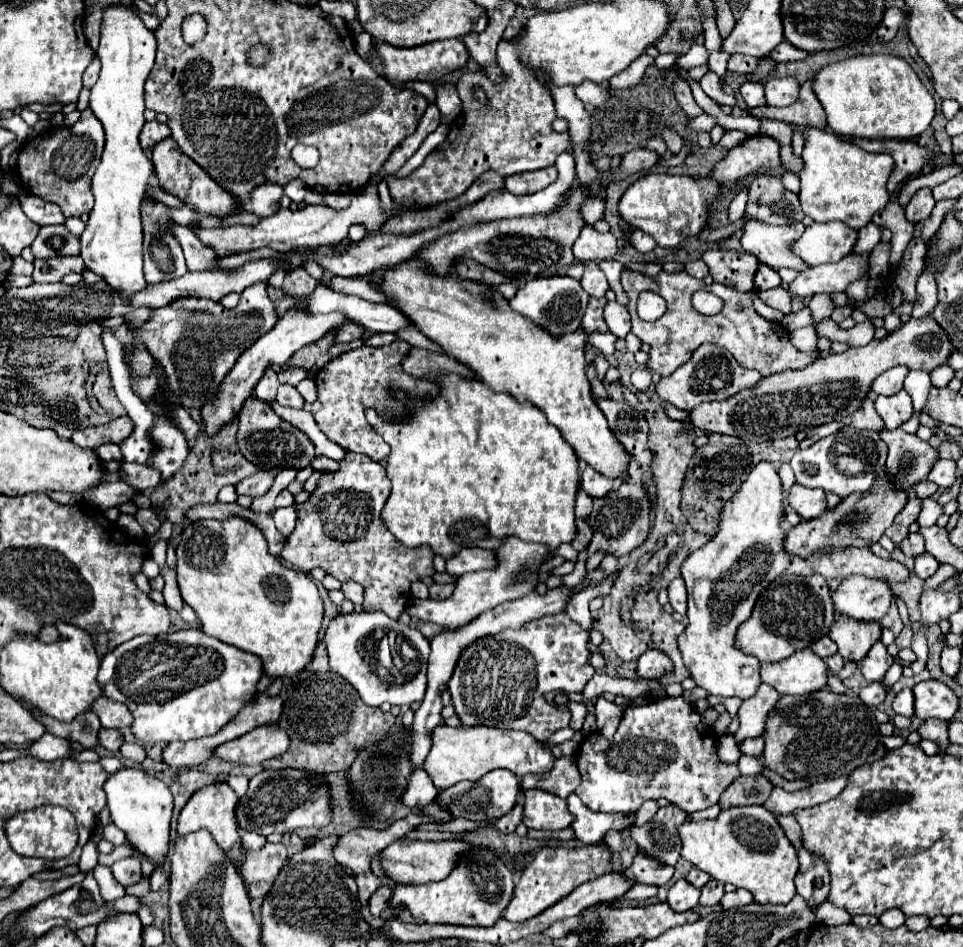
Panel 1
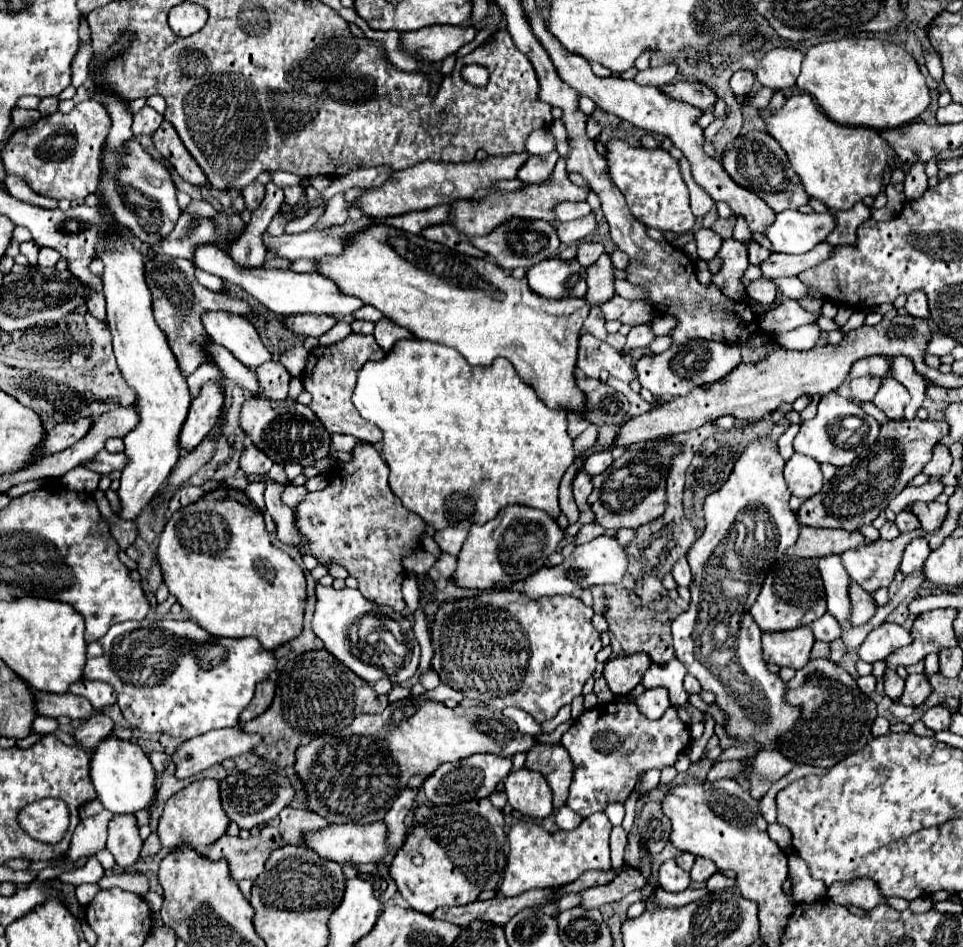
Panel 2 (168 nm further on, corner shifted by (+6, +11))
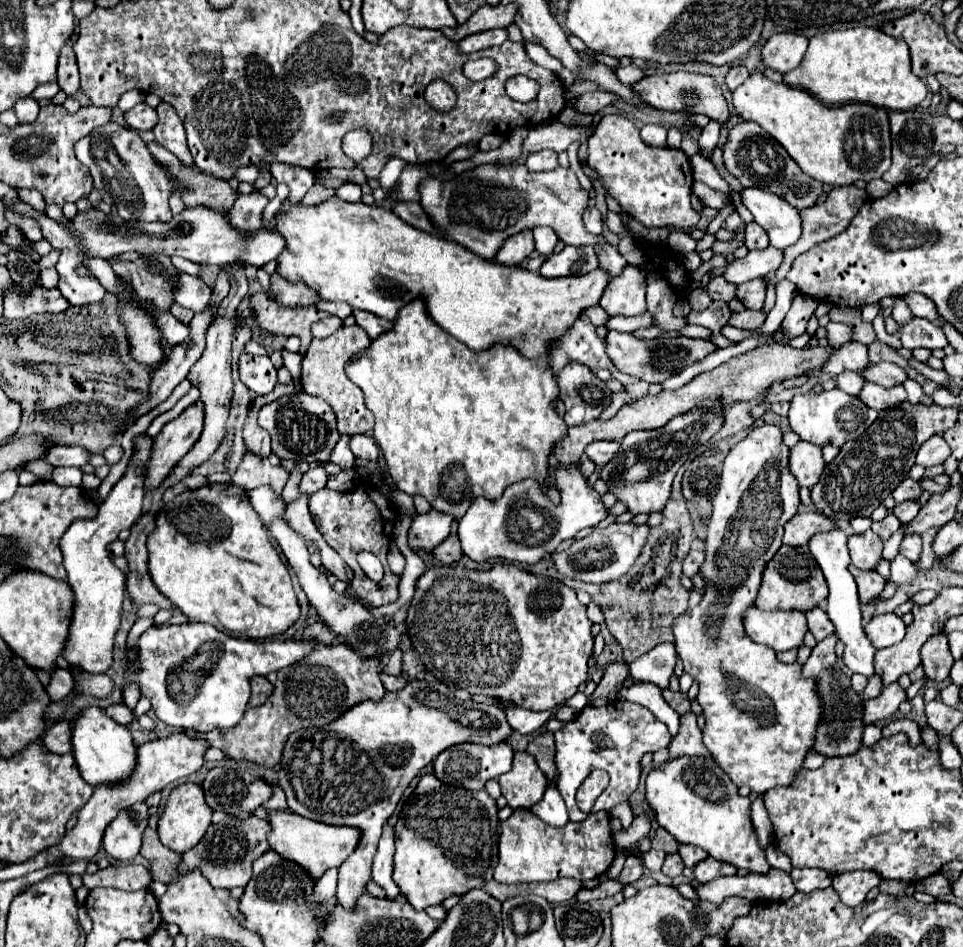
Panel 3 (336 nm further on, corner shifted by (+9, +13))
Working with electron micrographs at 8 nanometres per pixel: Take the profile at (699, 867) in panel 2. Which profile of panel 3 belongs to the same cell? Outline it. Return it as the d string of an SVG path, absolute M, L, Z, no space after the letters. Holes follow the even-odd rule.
M680 844L678 854L682 856L682 860L684 860L684 864L686 864L688 868L696 866L700 860L704 860L704 858L708 856L702 848L696 848L696 846L686 846L686 844Z

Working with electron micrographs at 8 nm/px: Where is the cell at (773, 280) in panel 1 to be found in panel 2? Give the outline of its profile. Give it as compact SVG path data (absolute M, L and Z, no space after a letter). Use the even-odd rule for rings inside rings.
M749 242L749 262L751 264L755 264L755 266L759 266L761 262L765 262L765 258L769 258L769 250L765 250L761 244L757 244L757 242Z

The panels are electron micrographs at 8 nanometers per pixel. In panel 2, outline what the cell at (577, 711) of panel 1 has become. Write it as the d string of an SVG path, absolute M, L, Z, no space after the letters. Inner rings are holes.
M563 706L563 708L559 710L559 714L557 714L551 722L545 722L543 726L545 726L545 730L547 730L547 732L551 732L551 730L555 730L561 722L567 722L569 718L571 718L571 706Z

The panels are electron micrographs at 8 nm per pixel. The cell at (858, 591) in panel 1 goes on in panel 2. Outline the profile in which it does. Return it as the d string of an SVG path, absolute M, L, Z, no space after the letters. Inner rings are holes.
M923 530L905 532L895 540L877 540L841 554L841 562L853 582L857 582L869 594L875 594L879 588L887 588L893 582L895 572L903 556L903 548L917 536L923 536Z

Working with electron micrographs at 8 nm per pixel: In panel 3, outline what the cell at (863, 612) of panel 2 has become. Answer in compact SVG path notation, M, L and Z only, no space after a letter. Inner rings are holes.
M852 564L848 566L848 570L852 572L856 584L858 584L858 592L860 592L860 602L866 604L868 600L872 600L874 596L878 596L884 590L886 580L878 574L878 572L866 572L860 568L854 568Z

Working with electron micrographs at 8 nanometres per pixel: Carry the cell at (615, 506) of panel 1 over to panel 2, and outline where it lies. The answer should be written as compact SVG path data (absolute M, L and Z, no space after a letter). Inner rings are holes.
M659 440L637 444L635 448L639 450L623 450L603 474L593 478L593 492L587 502L595 514L595 522L605 530L639 528L661 516L665 510L665 478L669 462L679 450L677 446Z

